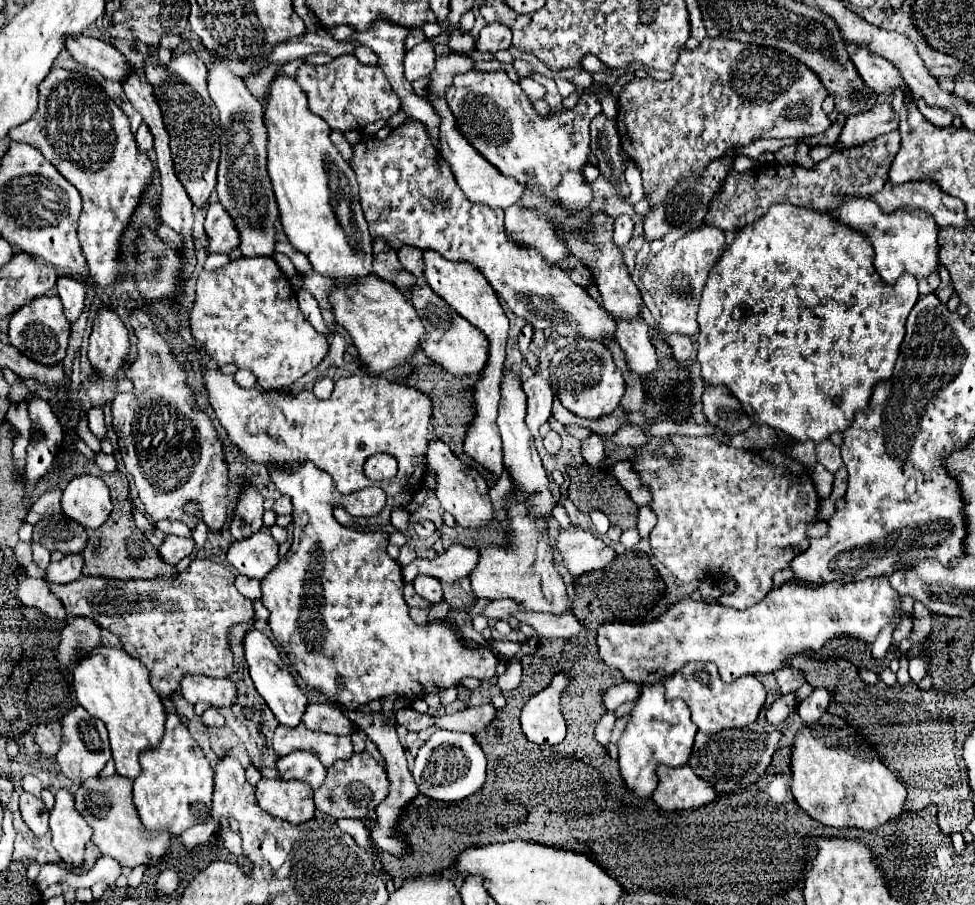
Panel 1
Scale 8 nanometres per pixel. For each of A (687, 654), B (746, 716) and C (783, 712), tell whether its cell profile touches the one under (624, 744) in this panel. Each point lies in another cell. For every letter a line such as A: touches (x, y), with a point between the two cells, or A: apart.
A: touches (651, 683)
B: touches (684, 702)
C: apart

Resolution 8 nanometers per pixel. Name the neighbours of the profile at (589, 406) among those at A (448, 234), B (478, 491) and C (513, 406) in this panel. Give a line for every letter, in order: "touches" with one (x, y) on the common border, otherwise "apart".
A: touches (589, 339)
B: apart
C: apart

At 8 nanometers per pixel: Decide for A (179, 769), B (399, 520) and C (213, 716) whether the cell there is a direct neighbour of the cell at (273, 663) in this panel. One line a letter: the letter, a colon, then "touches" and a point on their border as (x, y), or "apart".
A: apart
B: apart
C: apart

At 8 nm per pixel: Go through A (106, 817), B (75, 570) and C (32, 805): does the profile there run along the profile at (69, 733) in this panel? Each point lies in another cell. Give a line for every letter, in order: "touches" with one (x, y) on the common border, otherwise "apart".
A: touches (89, 778)
B: apart
C: apart

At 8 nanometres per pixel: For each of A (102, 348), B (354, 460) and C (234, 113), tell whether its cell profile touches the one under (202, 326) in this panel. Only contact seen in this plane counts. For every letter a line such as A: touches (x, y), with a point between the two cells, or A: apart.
A: apart
B: touches (270, 391)
C: touches (256, 257)

